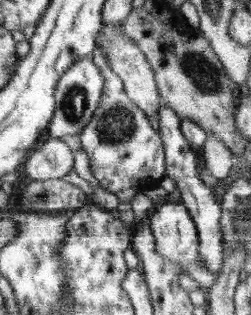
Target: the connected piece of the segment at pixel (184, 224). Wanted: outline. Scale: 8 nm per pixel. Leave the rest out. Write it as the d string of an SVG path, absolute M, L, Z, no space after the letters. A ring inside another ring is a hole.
M163 204L158 210L154 211L154 215L151 219L148 219L148 222L154 231L157 250L159 250L161 255L165 256L165 258L177 262L177 264L185 270L185 275L189 275L189 277L199 284L200 289L208 292L213 285L218 283L217 276L211 273L209 269L201 267L201 263L199 263L201 246L199 231L195 224L194 217L191 216L185 204Z

